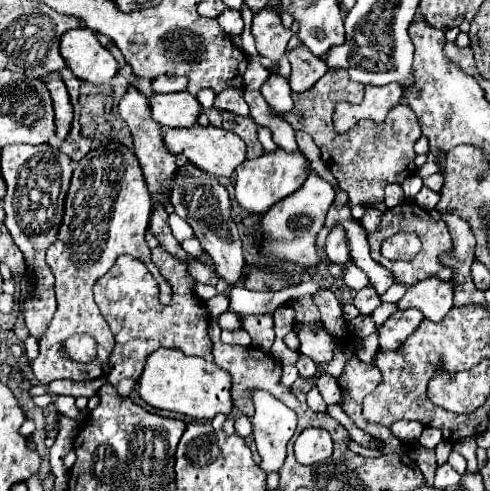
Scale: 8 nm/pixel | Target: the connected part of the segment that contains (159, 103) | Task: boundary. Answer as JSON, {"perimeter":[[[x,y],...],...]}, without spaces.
{"perimeter":[[[189,92],[185,94],[151,94],[149,104],[153,120],[169,128],[191,128],[197,122],[201,104]]]}

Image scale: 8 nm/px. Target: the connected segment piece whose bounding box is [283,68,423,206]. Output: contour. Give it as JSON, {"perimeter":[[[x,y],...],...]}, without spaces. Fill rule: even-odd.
{"perimeter":[[[329,68],[327,74],[305,92],[293,92],[293,110],[289,114],[283,114],[283,118],[295,128],[311,134],[315,144],[321,150],[321,160],[325,166],[333,172],[333,176],[339,180],[341,188],[349,194],[349,204],[373,204],[377,200],[383,200],[383,190],[387,184],[403,184],[407,176],[417,168],[415,166],[415,150],[413,144],[423,136],[415,112],[405,104],[393,106],[393,110],[387,114],[383,122],[365,120],[359,122],[353,130],[347,134],[337,134],[333,130],[333,110],[335,104],[345,102],[361,102],[363,98],[363,84],[353,82],[343,68]]]}

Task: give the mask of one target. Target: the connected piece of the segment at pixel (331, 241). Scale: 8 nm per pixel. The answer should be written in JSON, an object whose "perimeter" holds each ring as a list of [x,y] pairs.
{"perimeter":[[[335,226],[327,240],[325,240],[325,254],[333,264],[345,264],[349,260],[347,250],[345,250],[345,232],[341,226]]]}

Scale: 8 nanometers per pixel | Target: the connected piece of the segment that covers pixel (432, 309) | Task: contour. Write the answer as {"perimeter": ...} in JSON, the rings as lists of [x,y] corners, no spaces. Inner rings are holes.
{"perimeter":[[[425,278],[411,286],[397,304],[399,308],[417,308],[431,322],[441,322],[453,308],[453,284],[439,278]]]}

